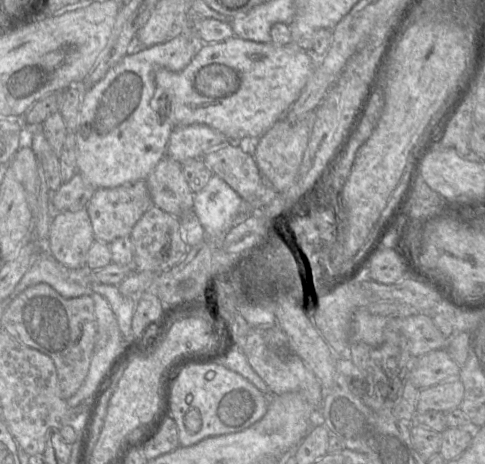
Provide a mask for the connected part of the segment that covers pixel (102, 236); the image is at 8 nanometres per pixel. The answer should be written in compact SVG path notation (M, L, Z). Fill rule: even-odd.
M146 180L114 188L97 188L86 206L95 241L110 244L117 238L130 236L135 224L152 205Z

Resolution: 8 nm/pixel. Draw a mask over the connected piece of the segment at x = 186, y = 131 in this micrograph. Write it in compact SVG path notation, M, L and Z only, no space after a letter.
M175 125L169 139L166 156L183 164L202 158L210 148L230 141L223 133L205 125Z

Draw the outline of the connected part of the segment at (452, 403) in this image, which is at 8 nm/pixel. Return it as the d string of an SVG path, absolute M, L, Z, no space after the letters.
M448 380L419 391L416 412L446 412L459 408L464 396L460 380Z

